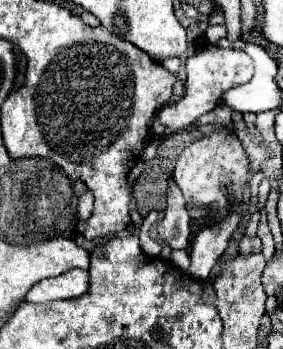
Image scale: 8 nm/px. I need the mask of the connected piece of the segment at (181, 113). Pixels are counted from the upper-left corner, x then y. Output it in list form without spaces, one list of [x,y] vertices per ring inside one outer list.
[[[208,45],[202,51],[198,51],[196,55],[186,59],[186,71],[188,71],[188,79],[186,79],[184,97],[174,105],[162,107],[158,113],[160,121],[166,125],[166,133],[176,133],[176,131],[188,129],[200,115],[204,115],[204,113],[212,111],[216,105],[220,105],[222,95],[228,89],[248,83],[254,75],[254,61],[242,49],[222,49],[216,45]]]

